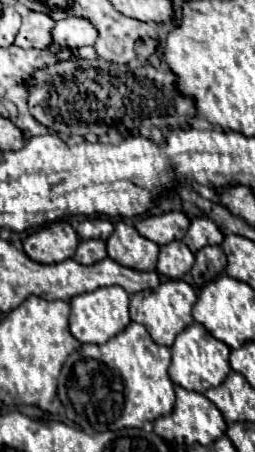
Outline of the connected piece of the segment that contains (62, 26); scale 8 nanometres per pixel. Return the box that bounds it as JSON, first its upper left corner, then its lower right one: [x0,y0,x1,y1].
[51,19,97,49]

